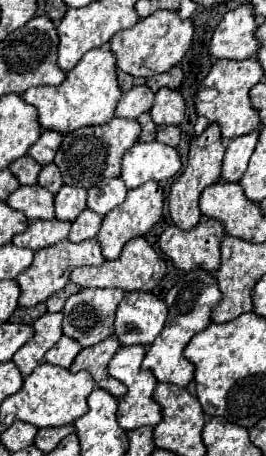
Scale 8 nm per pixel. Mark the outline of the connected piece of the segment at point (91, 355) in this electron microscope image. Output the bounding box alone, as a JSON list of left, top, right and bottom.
[70,335,126,399]

